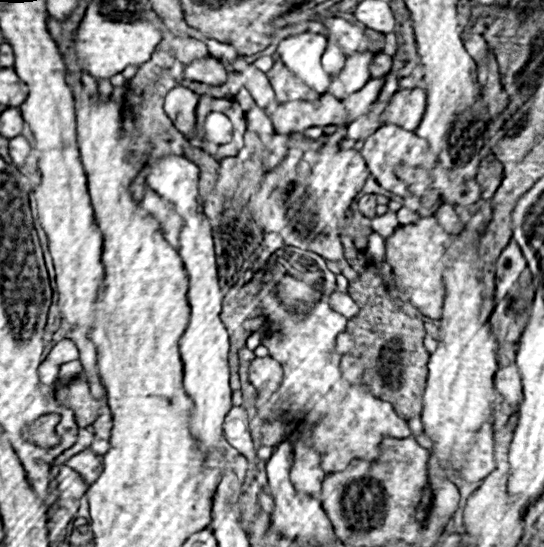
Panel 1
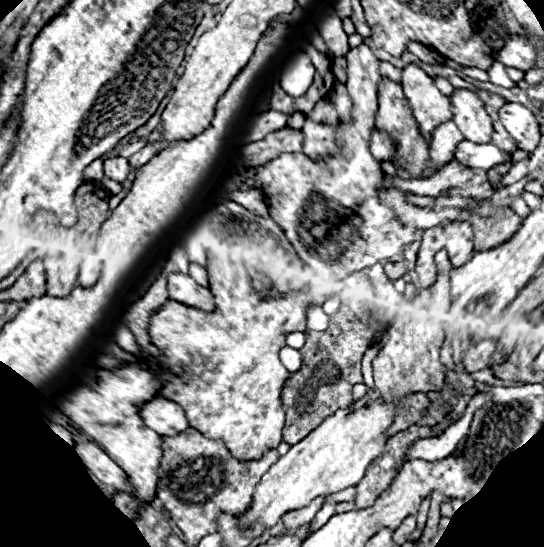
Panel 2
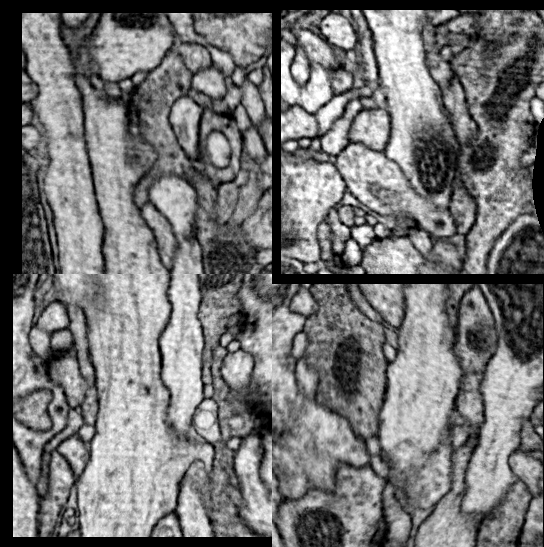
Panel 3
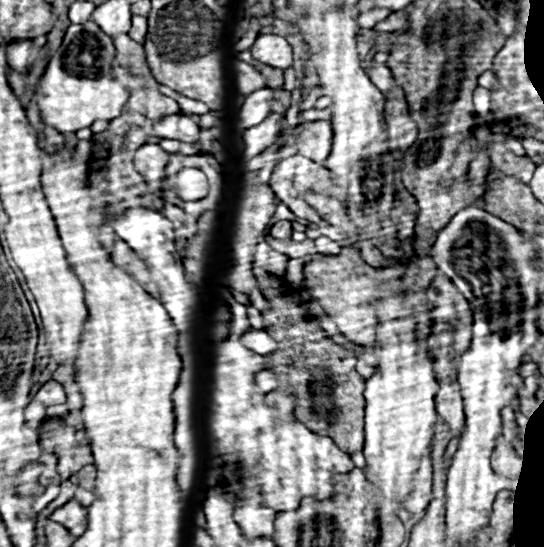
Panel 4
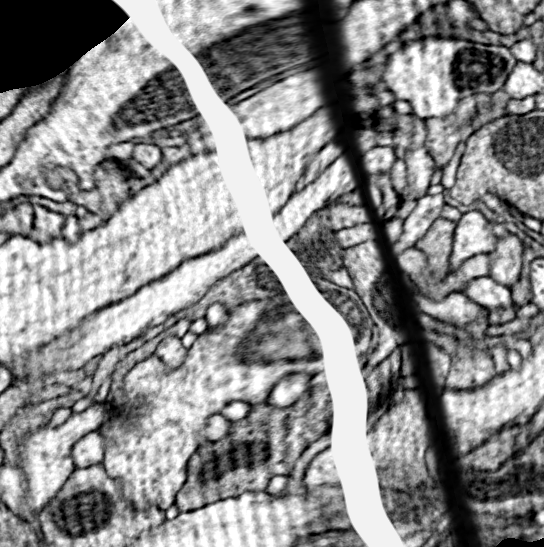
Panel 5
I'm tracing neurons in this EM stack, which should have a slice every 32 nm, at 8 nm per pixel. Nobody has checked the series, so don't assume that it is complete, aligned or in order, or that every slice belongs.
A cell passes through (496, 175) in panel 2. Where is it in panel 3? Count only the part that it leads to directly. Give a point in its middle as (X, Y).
(341, 80)

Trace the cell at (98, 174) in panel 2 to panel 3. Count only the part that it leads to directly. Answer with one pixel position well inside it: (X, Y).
(40, 342)

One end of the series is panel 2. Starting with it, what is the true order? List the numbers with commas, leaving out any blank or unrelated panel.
2, 5, 4, 1, 3

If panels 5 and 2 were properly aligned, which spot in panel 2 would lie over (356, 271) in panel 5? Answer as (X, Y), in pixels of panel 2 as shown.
(270, 195)

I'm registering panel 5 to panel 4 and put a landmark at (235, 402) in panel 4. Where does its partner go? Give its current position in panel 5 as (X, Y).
(198, 394)

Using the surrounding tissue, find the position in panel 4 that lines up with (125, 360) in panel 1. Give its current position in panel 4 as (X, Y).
(113, 408)

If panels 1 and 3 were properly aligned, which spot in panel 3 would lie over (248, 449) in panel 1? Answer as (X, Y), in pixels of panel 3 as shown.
(216, 439)

